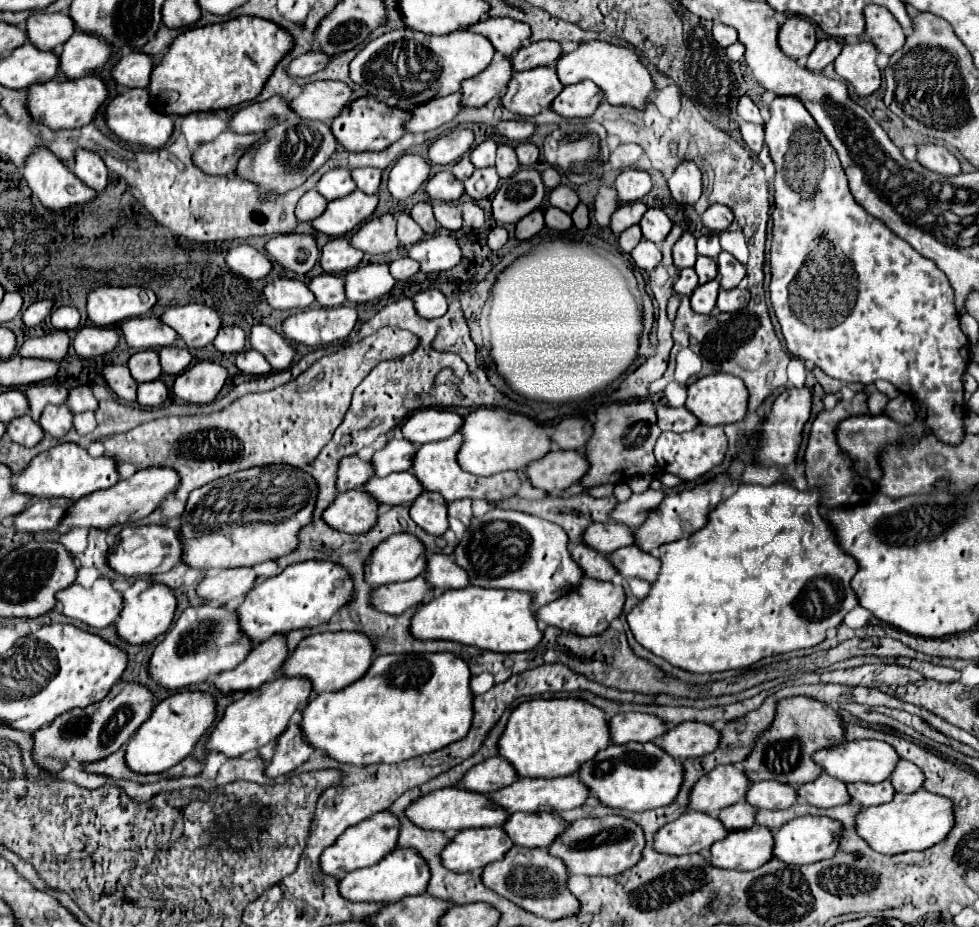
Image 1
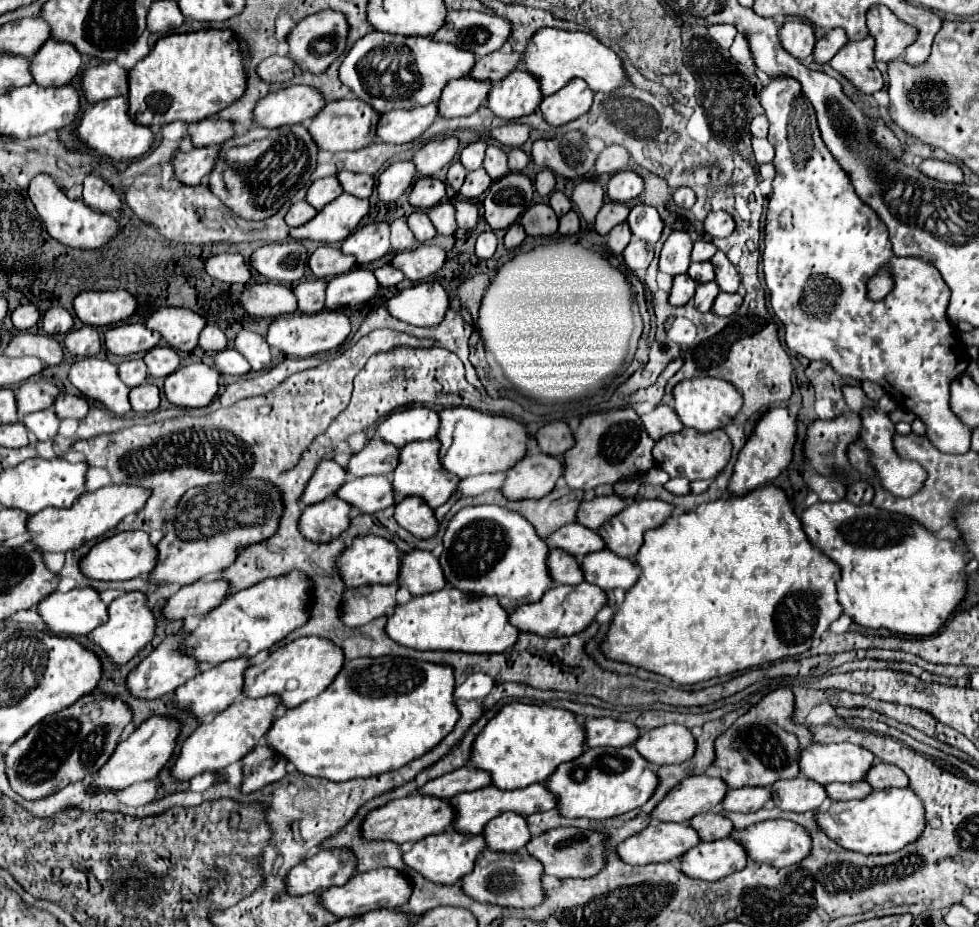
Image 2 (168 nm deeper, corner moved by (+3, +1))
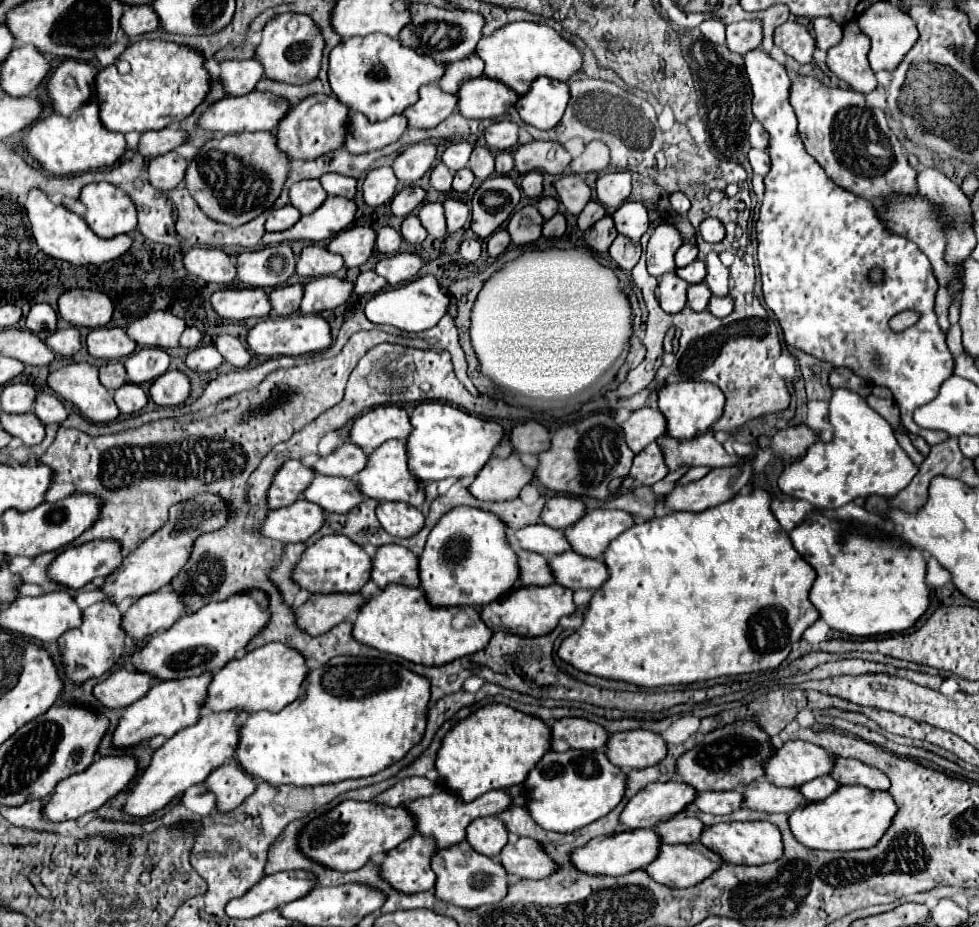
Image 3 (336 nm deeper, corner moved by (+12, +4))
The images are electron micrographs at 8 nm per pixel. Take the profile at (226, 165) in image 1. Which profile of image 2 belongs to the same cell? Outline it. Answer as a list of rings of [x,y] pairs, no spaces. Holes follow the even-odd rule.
[[[197,147],[187,153],[179,151],[175,157],[175,175],[181,183],[199,185],[203,177],[207,177],[219,159],[219,147]]]

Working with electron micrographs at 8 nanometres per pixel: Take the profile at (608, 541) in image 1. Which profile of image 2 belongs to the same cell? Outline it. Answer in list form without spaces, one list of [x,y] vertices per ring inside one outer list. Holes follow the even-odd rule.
[[[569,523],[569,525],[561,527],[557,533],[549,535],[549,539],[545,539],[545,541],[549,545],[555,545],[555,547],[575,555],[577,559],[583,559],[585,555],[589,555],[593,551],[605,549],[603,537],[597,531],[587,529],[581,523]]]

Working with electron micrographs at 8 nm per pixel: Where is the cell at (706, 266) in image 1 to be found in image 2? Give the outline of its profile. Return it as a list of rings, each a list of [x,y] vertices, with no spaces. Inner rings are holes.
[[[701,261],[701,263],[691,263],[689,267],[689,277],[697,283],[707,283],[713,279],[713,265],[711,261]]]

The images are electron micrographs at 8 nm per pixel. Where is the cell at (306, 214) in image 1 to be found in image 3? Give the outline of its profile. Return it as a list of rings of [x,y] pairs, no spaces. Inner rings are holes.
[[[290,204],[272,210],[266,218],[266,232],[284,232],[288,228],[292,228],[300,218],[300,212],[296,212],[296,208],[292,208]]]

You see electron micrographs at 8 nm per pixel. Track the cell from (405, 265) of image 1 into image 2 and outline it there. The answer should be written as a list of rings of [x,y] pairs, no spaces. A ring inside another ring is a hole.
[[[385,265],[381,269],[375,269],[375,277],[377,277],[379,285],[383,285],[383,287],[393,287],[405,279],[405,275],[399,269],[395,269],[393,265]]]

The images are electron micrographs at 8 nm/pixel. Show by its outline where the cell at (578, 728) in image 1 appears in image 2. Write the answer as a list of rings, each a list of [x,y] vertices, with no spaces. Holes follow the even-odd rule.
[[[509,703],[477,735],[471,761],[475,767],[491,773],[495,787],[521,789],[531,783],[547,781],[561,763],[575,759],[585,749],[585,727],[577,721],[575,713],[547,705]]]

